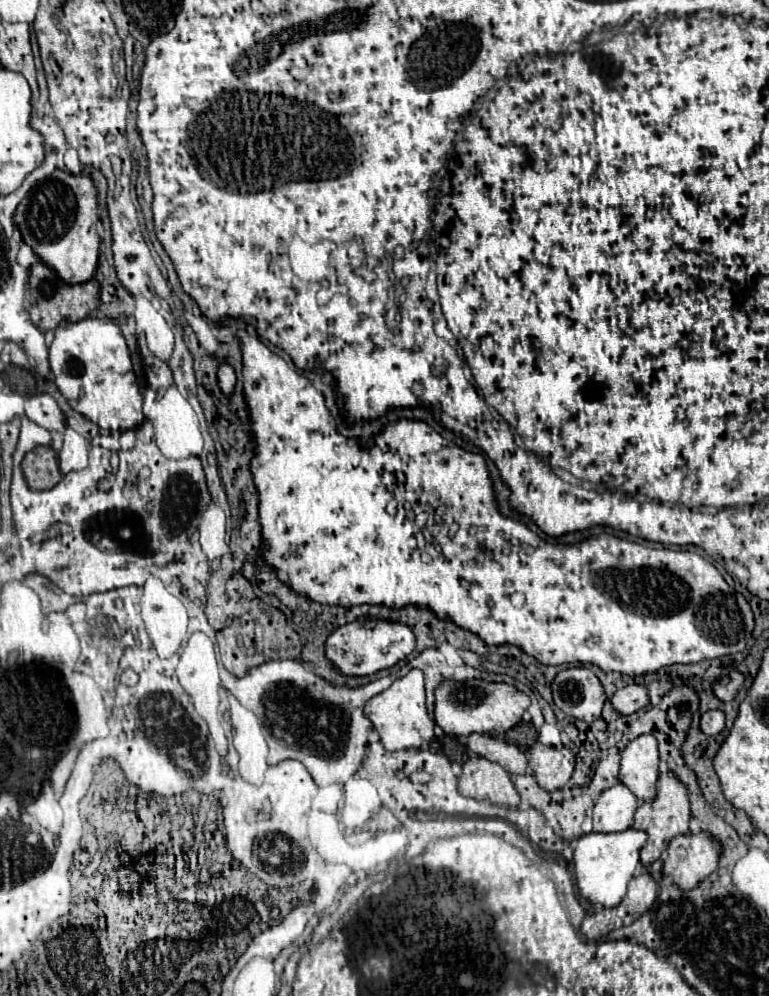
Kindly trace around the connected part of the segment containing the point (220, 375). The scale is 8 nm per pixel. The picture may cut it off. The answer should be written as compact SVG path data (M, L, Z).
M220 364L217 372L218 384L225 396L233 394L236 384L235 371L229 364Z

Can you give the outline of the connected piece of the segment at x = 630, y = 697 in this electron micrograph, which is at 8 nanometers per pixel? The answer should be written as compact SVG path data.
M629 684L629 686L615 692L615 696L611 698L611 704L623 716L633 714L633 712L637 712L649 704L647 688L641 684Z

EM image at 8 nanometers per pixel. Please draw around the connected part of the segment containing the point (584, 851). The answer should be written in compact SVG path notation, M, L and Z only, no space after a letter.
M633 828L615 832L615 834L591 832L581 836L573 858L573 864L575 864L573 872L575 872L579 894L593 904L603 904L605 908L613 908L621 904L627 892L627 882L633 878L633 872L639 864L639 850L645 844L645 840L647 840L647 834Z

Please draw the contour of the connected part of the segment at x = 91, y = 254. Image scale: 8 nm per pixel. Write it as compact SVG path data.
M55 170L51 178L35 184L29 194L21 200L21 204L15 210L15 226L21 232L21 238L27 246L33 248L33 252L39 256L41 262L45 262L49 268L57 270L57 276L63 282L69 284L81 284L89 282L93 278L93 272L97 268L99 260L99 234L97 234L97 190L89 176L73 176L67 170Z

